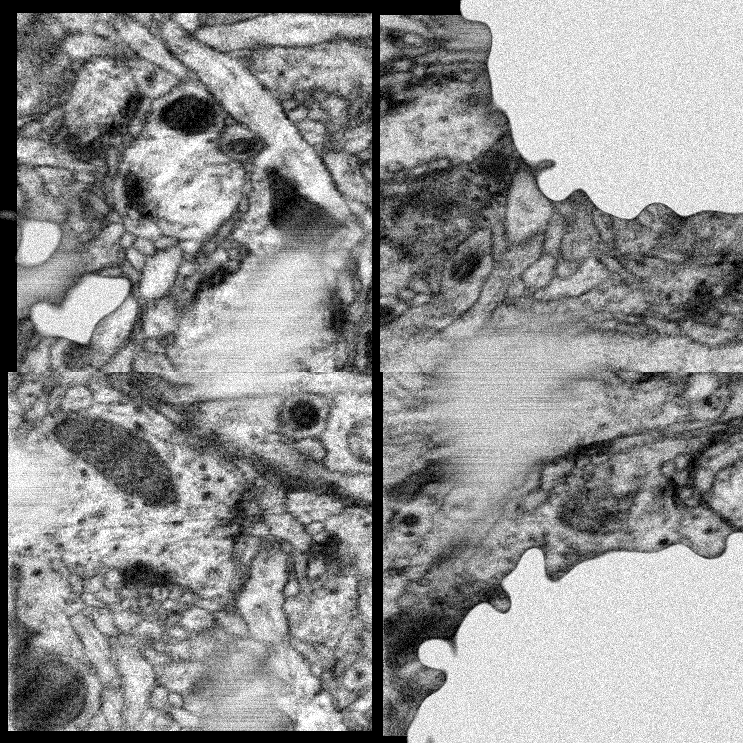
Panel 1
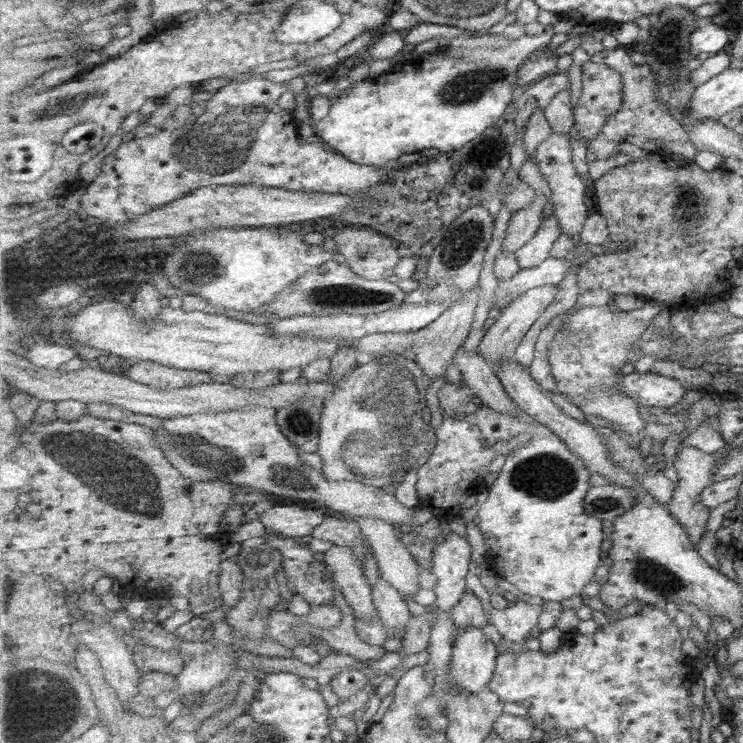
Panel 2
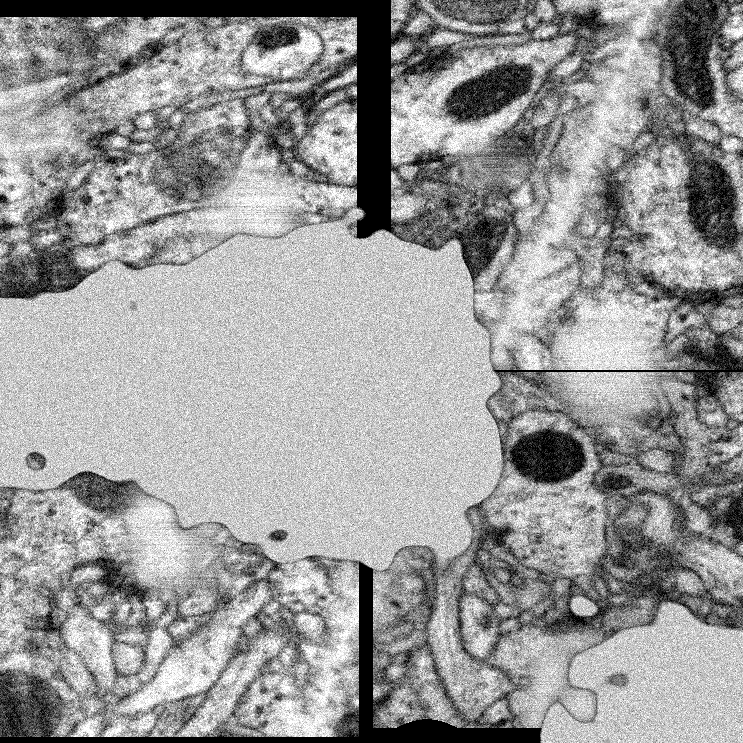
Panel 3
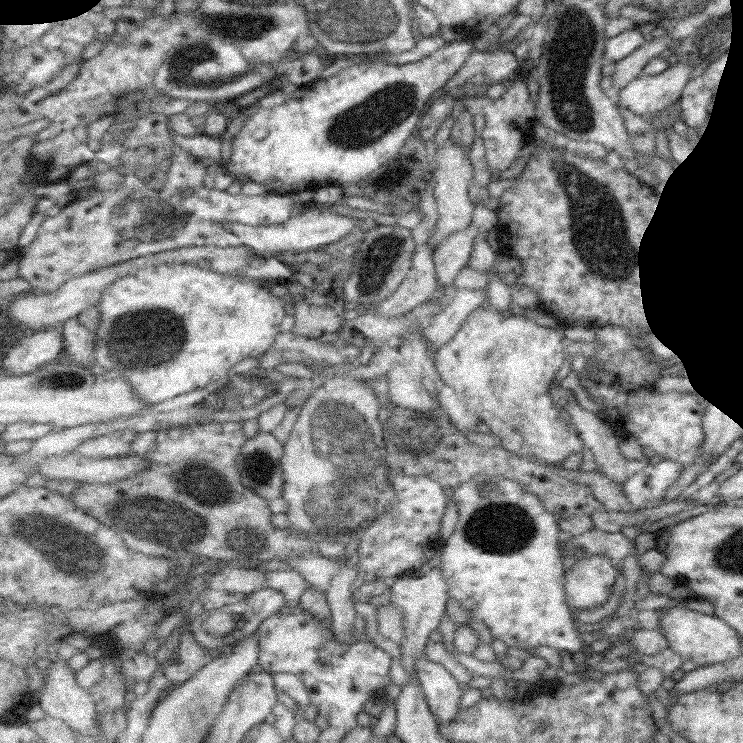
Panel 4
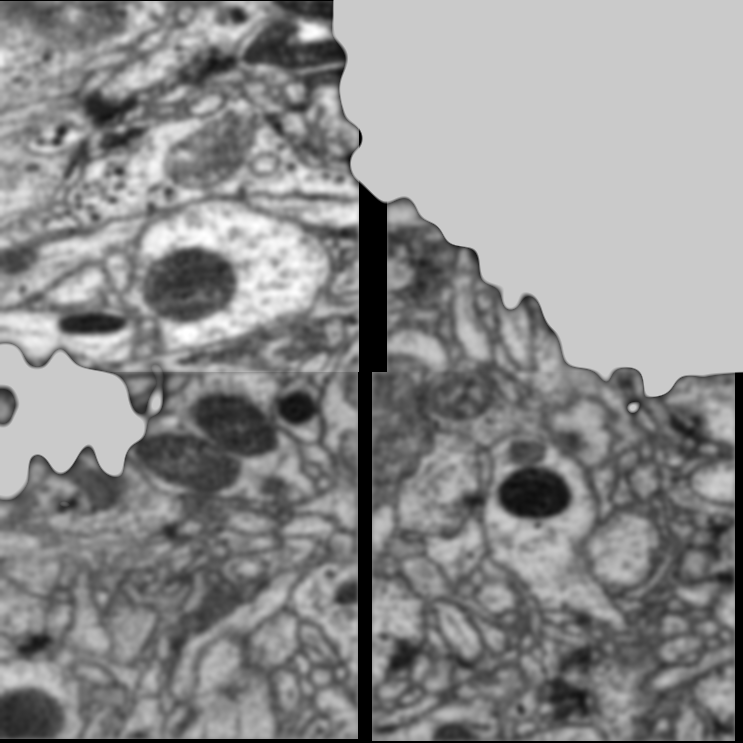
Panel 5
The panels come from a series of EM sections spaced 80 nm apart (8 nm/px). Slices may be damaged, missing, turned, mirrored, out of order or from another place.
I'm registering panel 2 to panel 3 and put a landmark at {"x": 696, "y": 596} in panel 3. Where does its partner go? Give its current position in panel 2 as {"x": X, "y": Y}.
{"x": 691, "y": 620}

